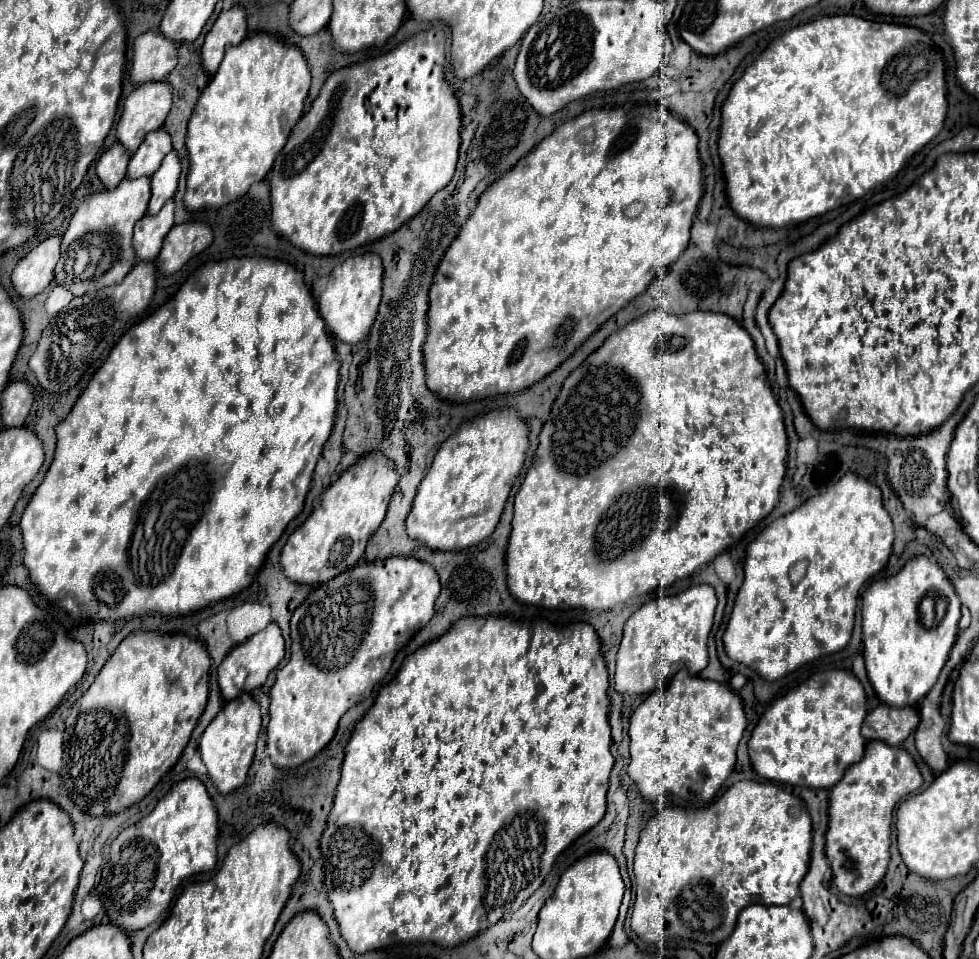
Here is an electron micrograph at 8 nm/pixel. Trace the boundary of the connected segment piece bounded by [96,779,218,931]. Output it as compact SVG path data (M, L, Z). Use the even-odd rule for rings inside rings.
M198 779L176 783L150 815L124 829L110 845L110 863L96 887L112 923L126 931L138 931L168 909L182 879L216 867L218 817L216 807Z

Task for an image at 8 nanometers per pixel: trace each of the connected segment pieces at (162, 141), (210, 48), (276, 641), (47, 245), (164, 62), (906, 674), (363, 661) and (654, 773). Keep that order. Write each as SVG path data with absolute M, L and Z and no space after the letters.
M164 127L148 133L128 163L128 177L136 179L142 175L152 175L170 151L172 151L172 137Z
M232 5L228 11L222 11L202 45L202 63L206 71L214 75L220 67L224 51L232 45L238 45L246 33L246 13L240 5Z
M270 623L266 629L262 629L254 637L250 637L244 643L236 645L226 655L222 665L218 667L218 683L220 683L220 693L222 693L224 701L230 701L230 699L234 699L234 697L238 697L242 693L250 693L250 691L262 687L268 673L274 667L278 667L278 663L284 659L284 655L286 655L284 639L282 639L280 627L276 623Z
M60 235L48 237L38 243L12 271L12 283L18 295L30 299L42 293L54 279L54 267L60 259Z
M148 31L134 43L134 59L130 69L132 83L162 81L178 63L178 43L160 31Z
M912 557L896 575L874 581L862 593L862 637L864 637L864 659L868 679L878 693L878 699L890 707L918 705L922 697L934 687L938 675L954 647L962 601L956 595L954 585L948 581L940 563L932 557Z
M388 557L384 561L376 561L376 563L358 563L354 565L352 569L344 571L342 575L330 579L328 583L316 587L308 597L306 601L294 611L292 619L290 619L290 629L292 629L292 647L290 647L290 661L276 673L276 683L274 687L270 689L270 723L268 723L268 729L266 729L266 751L268 751L268 757L270 761L276 765L276 767L298 767L306 761L310 761L312 757L316 757L330 741L332 737L336 735L336 729L338 729L338 721L340 717L354 705L358 705L360 701L364 701L372 689L384 679L384 675L388 673L392 661L394 661L394 655L432 619L434 615L434 603L436 603L436 597L440 593L440 583L438 583L438 575L434 571L432 565L424 563L424 561L418 561L414 557Z
M680 669L666 689L650 693L630 717L628 775L636 781L642 797L648 801L656 801L665 794L674 794L686 801L708 803L736 765L736 747L744 729L744 705L740 695L730 685L708 681L698 675L690 675L686 669Z

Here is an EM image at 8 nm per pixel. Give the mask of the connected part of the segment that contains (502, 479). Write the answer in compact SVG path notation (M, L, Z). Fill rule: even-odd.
M494 409L462 423L460 429L440 445L432 467L418 487L410 517L406 519L408 535L422 541L426 547L440 551L466 549L490 537L502 515L510 487L524 467L528 447L528 425L514 409Z

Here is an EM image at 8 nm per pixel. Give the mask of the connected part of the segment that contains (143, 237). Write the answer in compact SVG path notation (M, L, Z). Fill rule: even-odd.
M168 199L158 215L146 215L134 227L134 249L140 261L154 261L162 241L174 225L174 199Z

